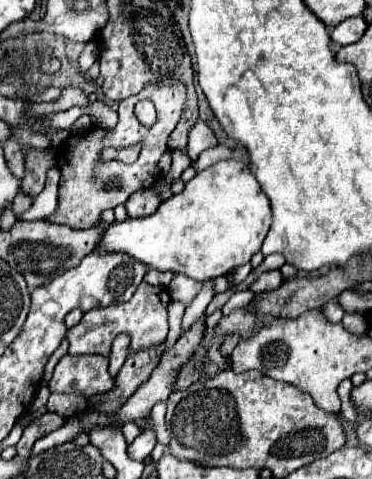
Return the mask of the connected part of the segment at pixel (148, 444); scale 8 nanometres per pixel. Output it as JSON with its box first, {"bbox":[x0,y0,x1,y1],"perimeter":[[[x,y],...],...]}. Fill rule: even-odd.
{"bbox":[128,419,156,461],"perimeter":[[[138,419],[134,423],[139,424],[144,431],[134,439],[134,443],[128,445],[128,457],[136,459],[136,461],[144,461],[152,453],[156,437],[154,437],[154,431],[150,429],[150,425],[146,423],[146,419]]]}

